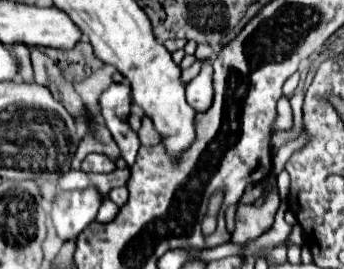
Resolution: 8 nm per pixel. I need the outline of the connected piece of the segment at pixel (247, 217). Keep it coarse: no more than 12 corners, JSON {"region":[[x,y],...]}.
{"region":[[276,174],[263,205],[237,205],[231,241],[245,245],[265,233],[281,200]]}

